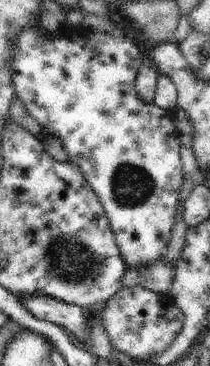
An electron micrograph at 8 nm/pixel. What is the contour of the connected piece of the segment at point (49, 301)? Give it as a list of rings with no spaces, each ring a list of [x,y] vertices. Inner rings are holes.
[[[33,293],[33,297],[20,297],[19,299],[35,318],[50,321],[63,327],[70,335],[75,335],[81,343],[85,343],[89,340],[91,326],[88,326],[87,315],[85,315],[79,307],[65,302],[59,302],[43,293]]]

